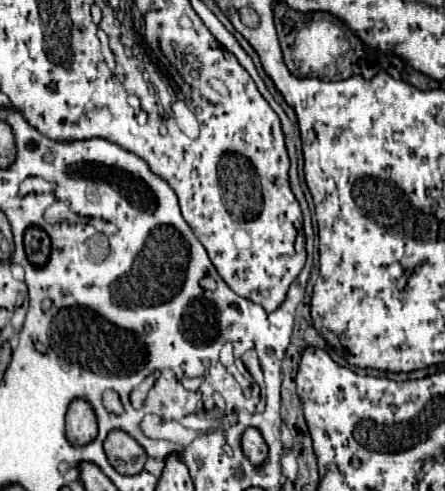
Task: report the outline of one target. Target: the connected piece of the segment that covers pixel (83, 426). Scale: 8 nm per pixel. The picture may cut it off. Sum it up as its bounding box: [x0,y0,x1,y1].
[65,399,97,445]

